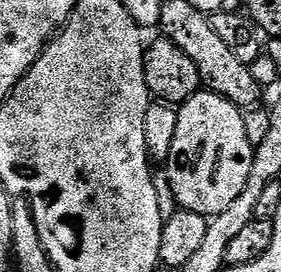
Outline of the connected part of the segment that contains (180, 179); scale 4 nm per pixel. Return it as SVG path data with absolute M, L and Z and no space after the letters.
M195 93L178 109L176 139L172 139L170 160L164 165L177 204L207 219L228 211L248 183L254 150L245 131L243 110L215 93Z

